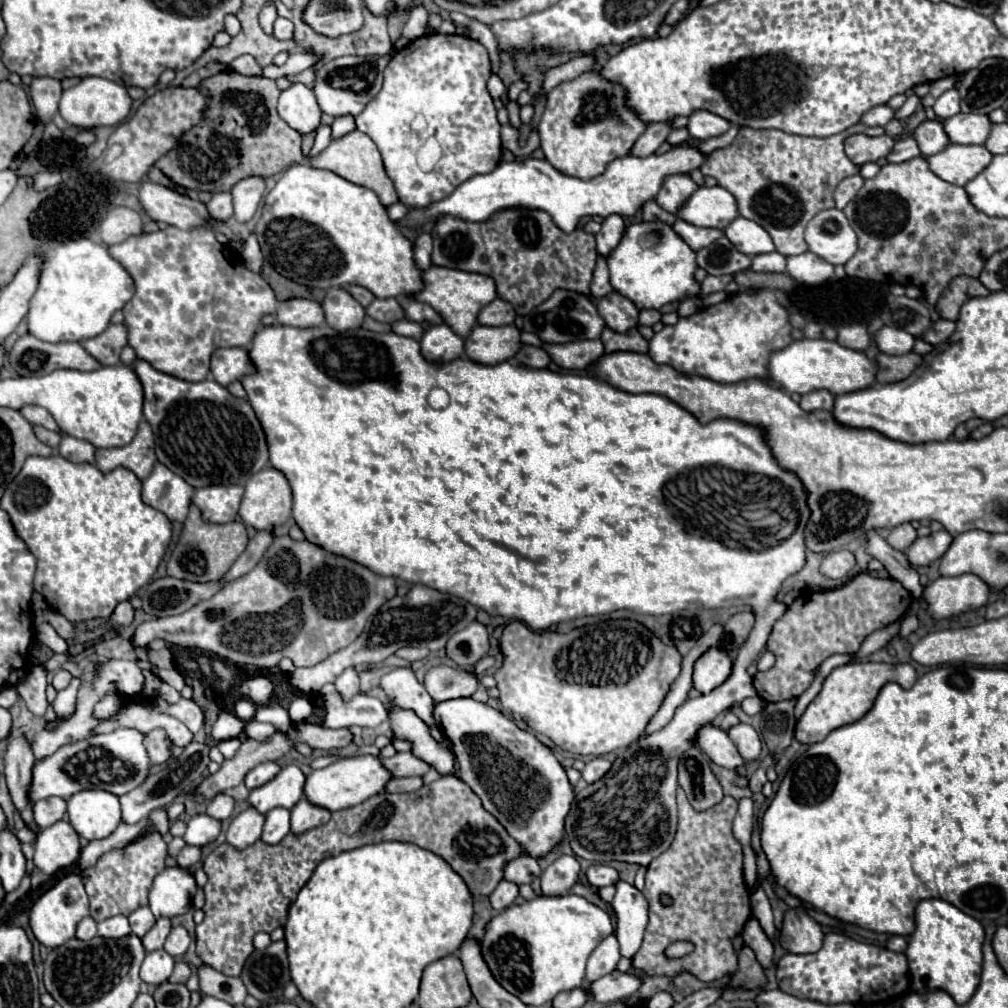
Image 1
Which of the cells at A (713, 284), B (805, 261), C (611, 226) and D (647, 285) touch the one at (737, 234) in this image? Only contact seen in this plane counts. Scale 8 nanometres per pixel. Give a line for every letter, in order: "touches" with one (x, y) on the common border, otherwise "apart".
A: apart
B: apart
C: apart
D: apart

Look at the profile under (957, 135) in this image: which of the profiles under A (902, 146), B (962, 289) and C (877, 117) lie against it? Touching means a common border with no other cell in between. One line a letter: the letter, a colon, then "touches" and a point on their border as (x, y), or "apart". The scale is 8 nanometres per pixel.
A: apart
B: apart
C: apart

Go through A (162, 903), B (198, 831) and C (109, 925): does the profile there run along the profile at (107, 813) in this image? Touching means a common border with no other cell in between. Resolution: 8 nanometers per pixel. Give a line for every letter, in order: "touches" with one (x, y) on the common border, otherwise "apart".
A: apart
B: apart
C: apart

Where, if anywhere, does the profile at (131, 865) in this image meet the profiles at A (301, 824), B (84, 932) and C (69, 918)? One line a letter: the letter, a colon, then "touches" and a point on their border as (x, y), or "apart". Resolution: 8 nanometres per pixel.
A: apart
B: touches (93, 918)
C: touches (86, 892)

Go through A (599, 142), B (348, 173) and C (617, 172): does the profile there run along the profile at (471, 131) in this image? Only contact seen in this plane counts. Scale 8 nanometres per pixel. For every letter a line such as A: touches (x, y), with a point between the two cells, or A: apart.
A: apart
B: touches (381, 160)
C: touches (458, 186)

